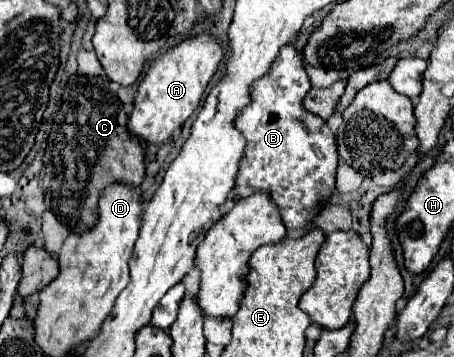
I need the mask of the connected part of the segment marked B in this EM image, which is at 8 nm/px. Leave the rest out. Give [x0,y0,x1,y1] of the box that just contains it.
[235,44,339,228]

